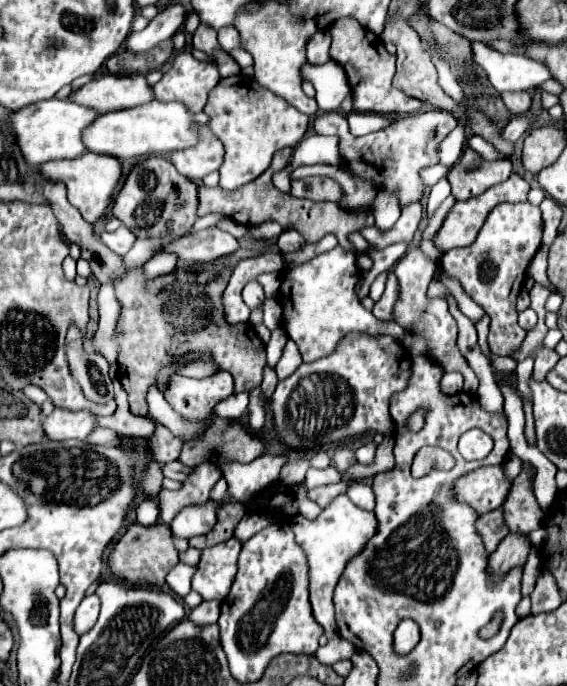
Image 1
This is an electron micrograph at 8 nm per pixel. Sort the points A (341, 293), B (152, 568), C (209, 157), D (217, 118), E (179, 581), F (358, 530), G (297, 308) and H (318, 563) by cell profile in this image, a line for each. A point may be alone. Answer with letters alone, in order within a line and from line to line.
A G
B
C
D
E
F H

